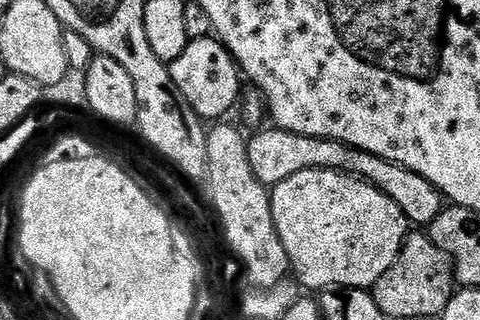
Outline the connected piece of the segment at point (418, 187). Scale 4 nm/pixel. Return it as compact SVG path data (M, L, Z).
M275 126L267 127L248 140L250 167L254 169L254 174L258 174L258 182L274 186L278 182L286 182L286 178L291 178L293 174L302 174L302 170L334 170L364 180L370 186L382 190L386 198L394 198L409 222L416 226L432 224L434 218L438 218L438 214L446 207L446 201L434 182L426 182L422 174L414 174L414 170L406 170L406 166L398 166L386 158L378 158L378 154L358 150L346 142L294 134Z

